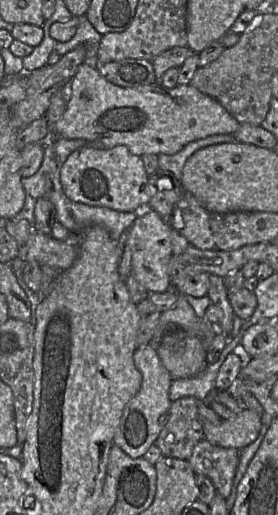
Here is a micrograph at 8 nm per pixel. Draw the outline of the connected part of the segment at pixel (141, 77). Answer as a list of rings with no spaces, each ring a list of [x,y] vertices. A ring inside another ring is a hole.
[[[94,59],[94,68],[109,82],[124,88],[142,87],[157,83],[151,61],[145,59],[124,59],[102,62]]]

